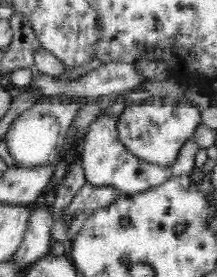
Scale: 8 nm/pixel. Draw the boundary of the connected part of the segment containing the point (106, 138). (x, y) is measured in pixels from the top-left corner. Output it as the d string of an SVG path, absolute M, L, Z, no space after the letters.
M102 115L90 124L87 133L82 136L78 151L88 183L94 186L111 186L122 191L122 194L130 196L162 186L167 180L176 176L190 176L194 172L196 152L201 148L198 143L188 140L170 164L154 164L128 151L127 146L117 137L116 125L117 116Z

